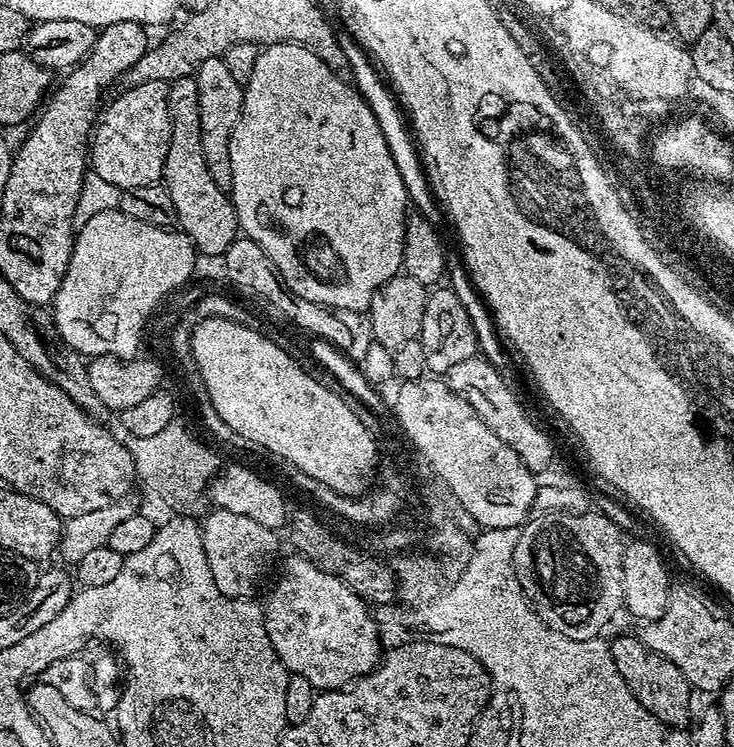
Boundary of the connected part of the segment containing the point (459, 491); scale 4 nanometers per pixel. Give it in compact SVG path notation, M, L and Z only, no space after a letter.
M421 378L405 380L401 388L394 393L394 400L400 404L400 416L404 427L411 433L412 439L424 448L428 459L443 473L445 480L452 484L455 497L462 502L465 511L476 520L481 529L520 528L529 519L536 502L537 477L524 465L510 446L478 418L478 414L453 388L440 378Z

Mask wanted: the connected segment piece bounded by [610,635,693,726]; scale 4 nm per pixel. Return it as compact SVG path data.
M639 635L620 636L616 641L611 641L610 647L614 664L618 666L618 674L622 674L626 686L630 686L634 698L642 702L644 709L654 714L661 725L684 726L688 720L688 703L691 702L693 693L688 679L678 670L678 666L662 658L662 654L650 650L650 646L646 646Z

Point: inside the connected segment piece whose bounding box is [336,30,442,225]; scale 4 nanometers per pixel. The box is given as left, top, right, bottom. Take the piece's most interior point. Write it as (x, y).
(372, 87)

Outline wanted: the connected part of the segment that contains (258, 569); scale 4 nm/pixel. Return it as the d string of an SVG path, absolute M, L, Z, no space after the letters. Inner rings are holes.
M225 508L213 509L202 520L201 532L210 570L218 588L237 599L253 597L256 588L274 566L270 561L273 558L272 534L261 523L254 521L254 518L246 518L246 514L234 514Z

